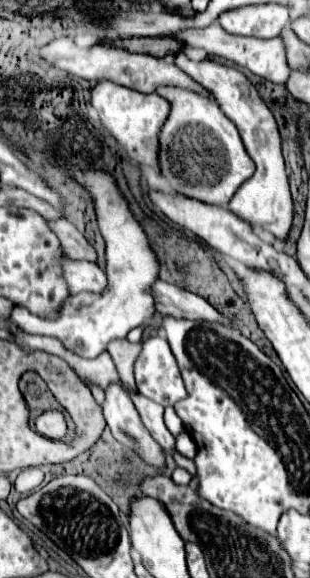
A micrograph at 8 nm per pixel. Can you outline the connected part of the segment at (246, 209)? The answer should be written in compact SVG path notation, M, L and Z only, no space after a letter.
M183 53L175 55L175 63L189 77L193 77L193 81L203 85L213 95L213 99L217 101L221 111L237 125L243 145L257 167L253 177L249 177L237 189L237 193L231 197L229 209L233 213L237 213L241 219L245 219L253 225L261 225L265 231L273 233L275 237L285 239L289 233L289 227L291 227L291 219L293 219L293 203L291 203L289 181L287 181L287 173L285 173L285 161L281 155L281 137L279 137L273 113L267 109L267 105L261 101L257 89L251 85L251 81L241 71L237 71L233 67L219 65L215 61L195 63L195 61L187 59Z

